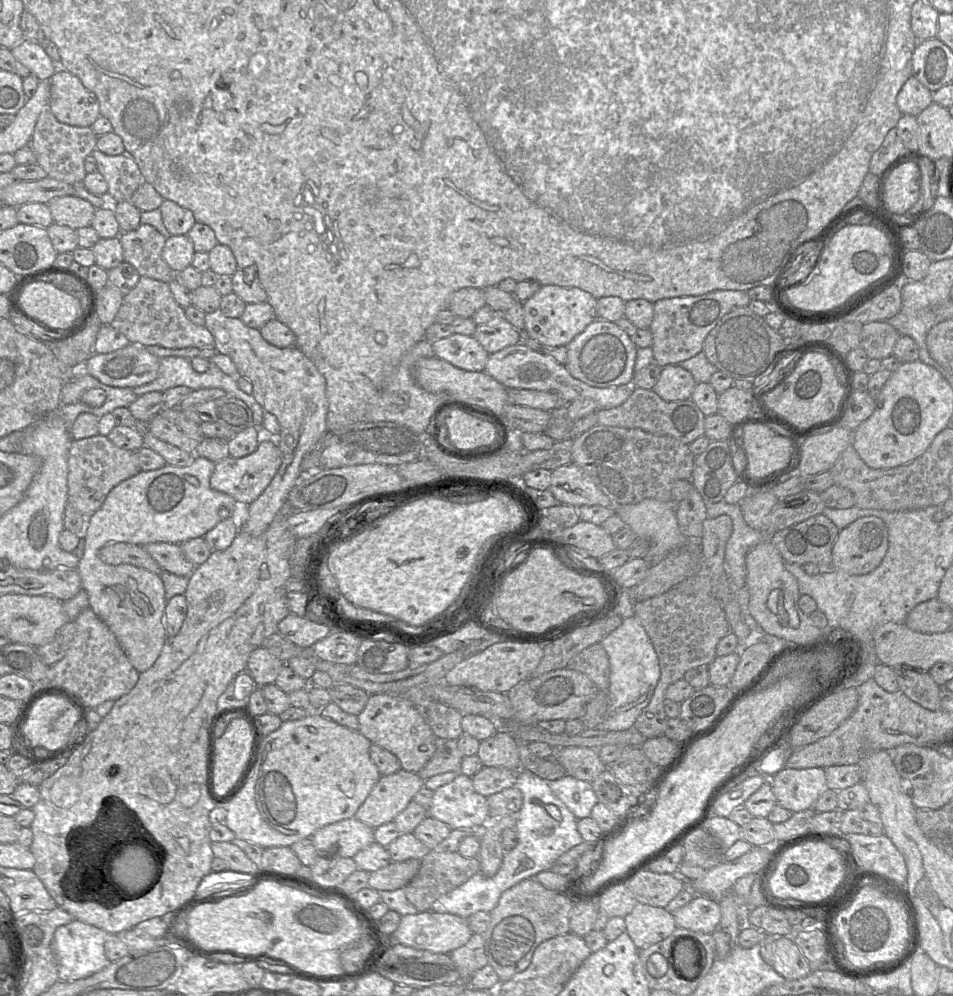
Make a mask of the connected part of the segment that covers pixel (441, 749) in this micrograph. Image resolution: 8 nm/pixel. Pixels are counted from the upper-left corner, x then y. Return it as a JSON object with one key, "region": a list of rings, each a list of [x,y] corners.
{"region":[[[436,736],[436,751],[428,763],[418,772],[418,775],[425,781],[432,776],[446,772],[460,774],[463,756],[458,749],[457,740]]]}

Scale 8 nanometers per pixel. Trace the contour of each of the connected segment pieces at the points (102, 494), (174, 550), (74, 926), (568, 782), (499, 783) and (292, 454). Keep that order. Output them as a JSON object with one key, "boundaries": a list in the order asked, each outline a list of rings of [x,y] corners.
{"boundaries":[[[[97,434],[72,440],[68,459],[68,503],[82,515],[89,517],[101,507],[115,486],[140,471],[137,451],[121,449],[107,436]]],[[[151,543],[143,547],[159,564],[162,571],[189,577],[196,567],[184,556],[179,544]]],[[[76,919],[71,923],[58,927],[51,943],[58,965],[58,980],[79,980],[105,968],[110,963],[104,950],[108,935],[109,933],[100,928]]],[[[565,775],[547,781],[552,792],[567,806],[579,820],[591,816],[594,805],[599,801],[590,782]]],[[[483,766],[472,777],[475,790],[488,797],[504,789],[513,787],[518,778],[518,770],[504,767]]],[[[220,309],[206,313],[205,327],[214,338],[214,347],[217,353],[228,356],[237,368],[238,376],[248,379],[252,386],[252,395],[262,406],[264,412],[276,416],[281,431],[275,441],[282,453],[282,463],[277,473],[263,491],[263,493],[247,507],[241,507],[240,530],[251,536],[259,536],[264,533],[275,516],[286,506],[290,491],[298,483],[302,476],[302,461],[321,441],[327,432],[326,417],[328,412],[328,399],[326,395],[326,381],[315,364],[303,354],[297,347],[279,348],[268,343],[259,329],[245,325],[240,318],[225,316]]]]}

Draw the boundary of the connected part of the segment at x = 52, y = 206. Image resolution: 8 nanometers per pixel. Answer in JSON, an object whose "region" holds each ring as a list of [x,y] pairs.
{"region":[[[75,195],[55,197],[47,205],[54,223],[75,230],[90,226],[96,211],[89,201]]]}

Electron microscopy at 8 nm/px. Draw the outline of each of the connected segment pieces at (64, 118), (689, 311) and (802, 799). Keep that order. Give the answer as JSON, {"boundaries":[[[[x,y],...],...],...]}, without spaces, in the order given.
{"boundaries":[[[[58,68],[49,79],[49,108],[56,119],[72,126],[91,126],[100,116],[96,95],[87,90],[77,76],[62,68]]],[[[714,290],[701,295],[663,298],[656,301],[653,303],[653,320],[649,326],[654,361],[660,366],[665,366],[695,356],[702,351],[706,336],[718,321],[732,309],[748,306],[750,301],[747,291],[742,290]]],[[[784,767],[768,779],[777,803],[796,813],[812,809],[817,799],[829,788],[825,768],[792,769]]]]}

